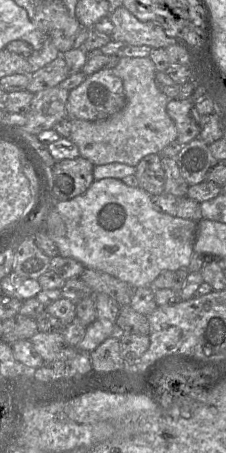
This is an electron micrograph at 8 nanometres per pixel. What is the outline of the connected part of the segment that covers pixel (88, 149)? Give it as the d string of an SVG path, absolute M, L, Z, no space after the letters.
M149 56L121 57L113 71L122 81L126 105L120 112L102 121L72 120L73 128L70 139L78 146L80 156L89 160L95 166L120 163L136 167L145 156L159 154L166 146L177 139L175 124L167 113L167 104L170 99L156 85L156 69Z

